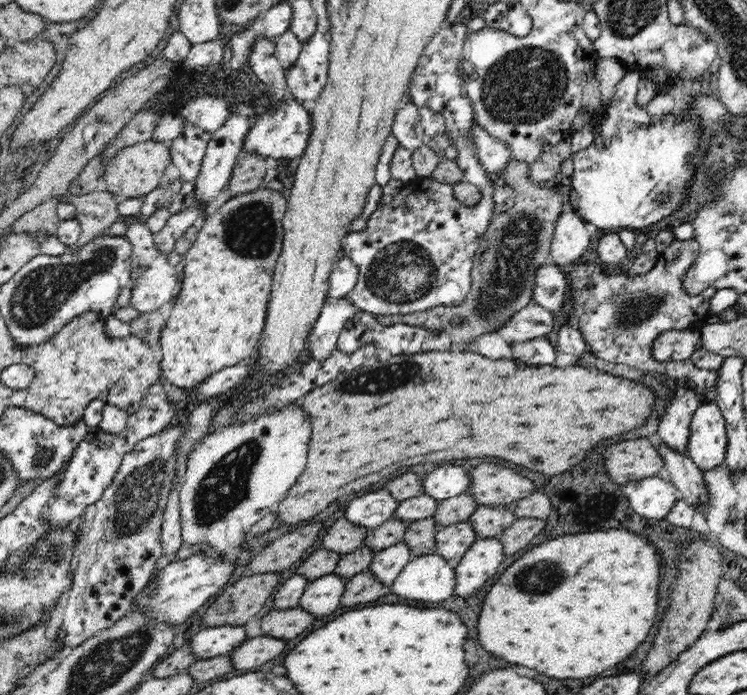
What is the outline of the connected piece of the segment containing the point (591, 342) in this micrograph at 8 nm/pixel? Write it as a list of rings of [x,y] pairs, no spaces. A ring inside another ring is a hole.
[[[694,238],[676,240],[657,258],[655,266],[644,275],[637,275],[629,268],[618,275],[609,276],[592,255],[563,272],[571,285],[571,319],[587,342],[588,350],[606,362],[624,363],[648,373],[665,374],[691,386],[712,386],[719,377],[718,371],[696,368],[690,360],[684,362],[657,362],[650,350],[657,337],[665,331],[697,329],[712,316],[710,301],[718,290],[710,286],[698,296],[687,296],[682,289],[682,274],[692,266],[700,252]]]

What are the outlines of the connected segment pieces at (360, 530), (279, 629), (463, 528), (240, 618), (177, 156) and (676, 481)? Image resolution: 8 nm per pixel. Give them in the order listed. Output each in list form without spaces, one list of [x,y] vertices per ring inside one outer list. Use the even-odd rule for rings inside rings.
[[[342,517],[328,527],[320,548],[339,555],[350,554],[355,548],[362,545],[366,531],[364,527],[358,527]]]
[[[300,606],[282,610],[273,608],[261,618],[260,628],[262,636],[288,640],[310,628],[314,619],[314,615],[310,615]]]
[[[470,521],[449,524],[437,529],[436,536],[434,536],[434,552],[440,555],[450,567],[456,568],[459,560],[476,542],[476,539]]]
[[[278,573],[242,577],[236,584],[224,589],[224,592],[208,606],[204,614],[204,624],[210,627],[243,626],[262,610],[272,592],[276,592],[278,582],[280,582]],[[225,602],[230,604],[230,608],[222,613],[220,608]]]
[[[186,121],[181,135],[170,143],[171,163],[180,170],[184,181],[198,178],[210,139],[210,132]]]
[[[666,443],[658,444],[654,449],[660,453],[666,470],[670,472],[671,483],[682,492],[683,500],[690,505],[706,502],[702,471],[689,455],[670,448]]]

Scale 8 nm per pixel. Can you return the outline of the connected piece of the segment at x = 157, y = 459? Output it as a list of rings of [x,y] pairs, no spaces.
[[[176,424],[135,445],[124,456],[114,480],[95,502],[92,528],[84,538],[84,550],[73,570],[73,587],[68,594],[58,640],[60,650],[69,651],[97,632],[105,631],[130,612],[130,604],[153,576],[157,560],[163,555],[161,526],[164,511],[176,478],[177,444],[186,432],[187,424]]]

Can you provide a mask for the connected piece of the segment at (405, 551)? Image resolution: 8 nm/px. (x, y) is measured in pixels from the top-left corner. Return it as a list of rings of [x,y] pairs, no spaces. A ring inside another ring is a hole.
[[[399,542],[376,552],[368,570],[382,585],[390,587],[411,559],[410,547],[404,542]]]

